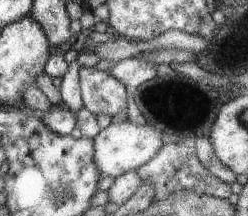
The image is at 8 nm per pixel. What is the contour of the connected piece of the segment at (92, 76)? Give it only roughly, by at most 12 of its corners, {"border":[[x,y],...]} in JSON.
{"border":[[82,67],[83,104],[124,116],[127,86],[108,71]]}

